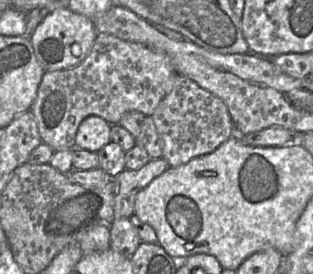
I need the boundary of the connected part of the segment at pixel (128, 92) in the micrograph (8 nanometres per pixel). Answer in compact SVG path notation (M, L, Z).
M98 33L91 50L79 65L44 73L30 110L35 116L43 143L54 151L73 149L77 129L81 121L90 115L100 116L111 125L118 124L122 115L130 111L152 116L162 99L172 90L176 74L168 56L163 52L110 34Z

